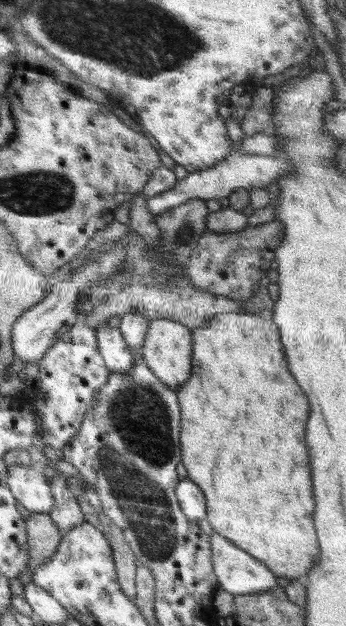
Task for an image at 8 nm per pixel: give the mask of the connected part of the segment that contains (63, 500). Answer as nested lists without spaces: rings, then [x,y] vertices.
[[[59,474],[50,478],[49,482],[53,502],[55,502],[49,515],[55,521],[55,525],[63,533],[67,533],[69,529],[75,528],[75,525],[85,523],[77,497],[67,487],[66,477]]]

